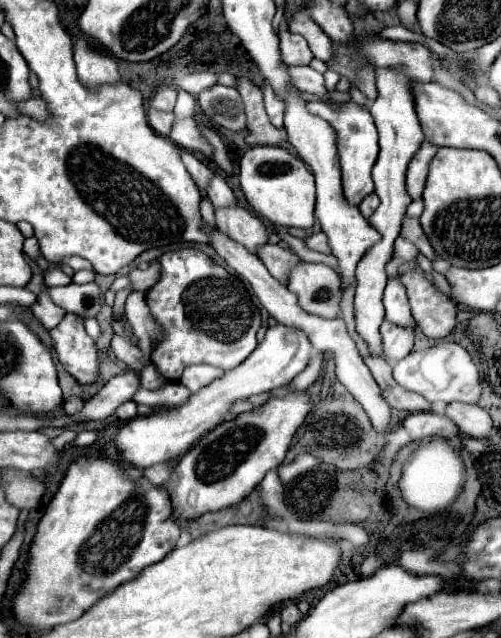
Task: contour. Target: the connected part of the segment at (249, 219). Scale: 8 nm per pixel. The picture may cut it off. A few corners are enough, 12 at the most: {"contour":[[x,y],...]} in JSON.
{"contour":[[241,205],[217,209],[223,235],[257,255],[269,241],[263,219]]}

